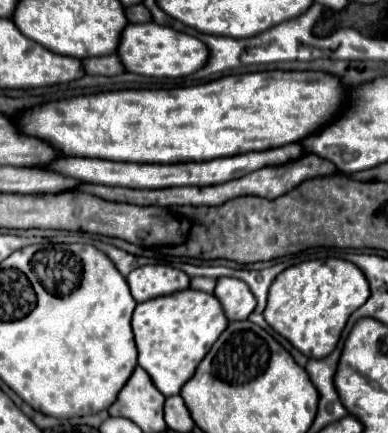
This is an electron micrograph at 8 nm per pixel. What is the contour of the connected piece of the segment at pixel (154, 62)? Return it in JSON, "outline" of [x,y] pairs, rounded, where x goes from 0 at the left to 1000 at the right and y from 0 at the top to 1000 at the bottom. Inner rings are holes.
{"outline":[[[405,51],[379,55],[332,55],[317,69],[312,102],[307,102],[307,134],[327,166],[348,166],[363,176],[394,180],[466,180],[518,162],[539,134],[539,111],[503,83],[477,74],[456,74],[436,60],[415,60]]]}

